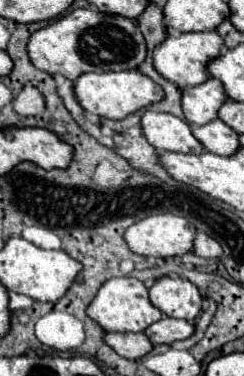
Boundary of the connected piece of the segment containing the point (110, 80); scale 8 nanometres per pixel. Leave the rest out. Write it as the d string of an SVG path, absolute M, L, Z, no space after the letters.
M137 70L81 74L75 80L73 92L85 112L91 112L91 114L97 114L99 118L109 118L109 120L121 120L121 118L125 118L153 102L159 102L163 98L161 88L151 78L147 78L145 74L141 74Z

